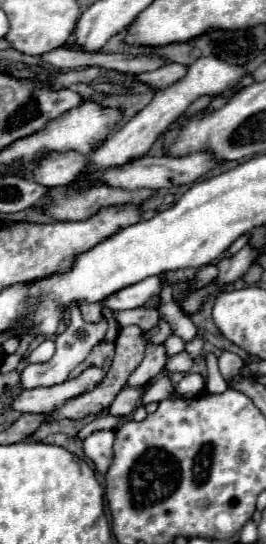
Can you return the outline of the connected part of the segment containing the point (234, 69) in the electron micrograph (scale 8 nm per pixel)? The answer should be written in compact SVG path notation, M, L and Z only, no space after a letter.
M212 56L198 58L192 66L188 66L188 74L180 82L172 84L166 90L156 90L154 100L142 112L138 112L132 120L128 120L120 130L116 130L98 150L94 150L90 154L90 160L94 160L94 164L98 164L98 168L122 168L122 164L128 164L128 162L144 156L150 150L150 146L156 142L156 138L166 130L166 126L170 122L174 122L198 96L224 92L226 88L236 84L242 76L244 76L242 66L226 64L224 60L212 58Z

